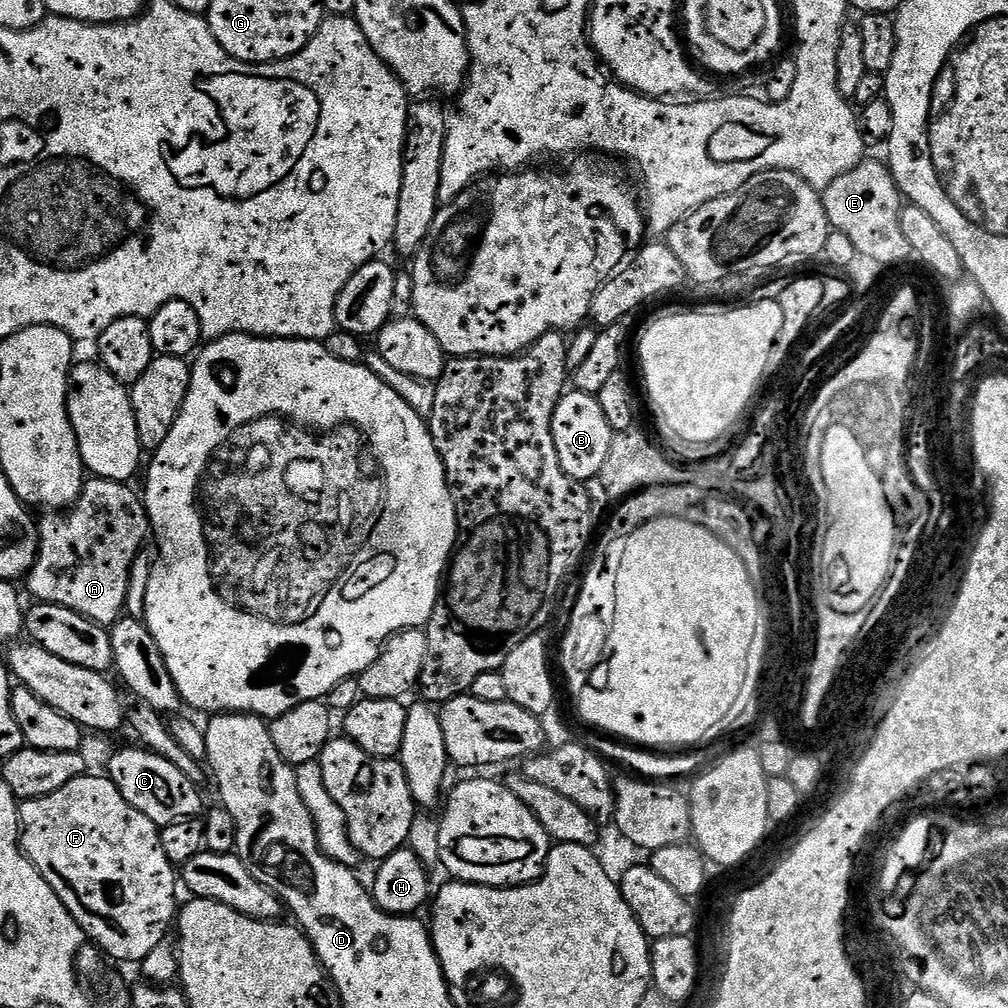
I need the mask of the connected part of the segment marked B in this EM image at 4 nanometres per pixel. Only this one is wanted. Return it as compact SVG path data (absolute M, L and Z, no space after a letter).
M575 390L565 391L554 410L552 433L554 450L558 450L558 462L562 470L575 480L595 481L602 470L602 462L606 462L606 454L610 454L614 435L610 422L606 422L599 396Z

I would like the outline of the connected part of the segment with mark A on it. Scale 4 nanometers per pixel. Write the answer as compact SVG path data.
M99 478L85 479L84 488L80 492L80 497L71 508L60 510L48 510L43 513L44 517L39 517L38 520L38 535L40 537L40 550L36 553L36 560L32 563L32 569L26 574L28 580L28 588L32 591L32 600L42 604L57 604L63 608L74 610L78 614L82 614L86 618L90 618L95 624L103 624L111 626L125 615L126 608L124 603L128 600L128 579L132 576L132 567L136 564L136 555L140 552L140 547L144 544L144 539L149 539L150 525L148 522L148 508L145 506L141 493L136 492L125 481L122 480L102 480Z

